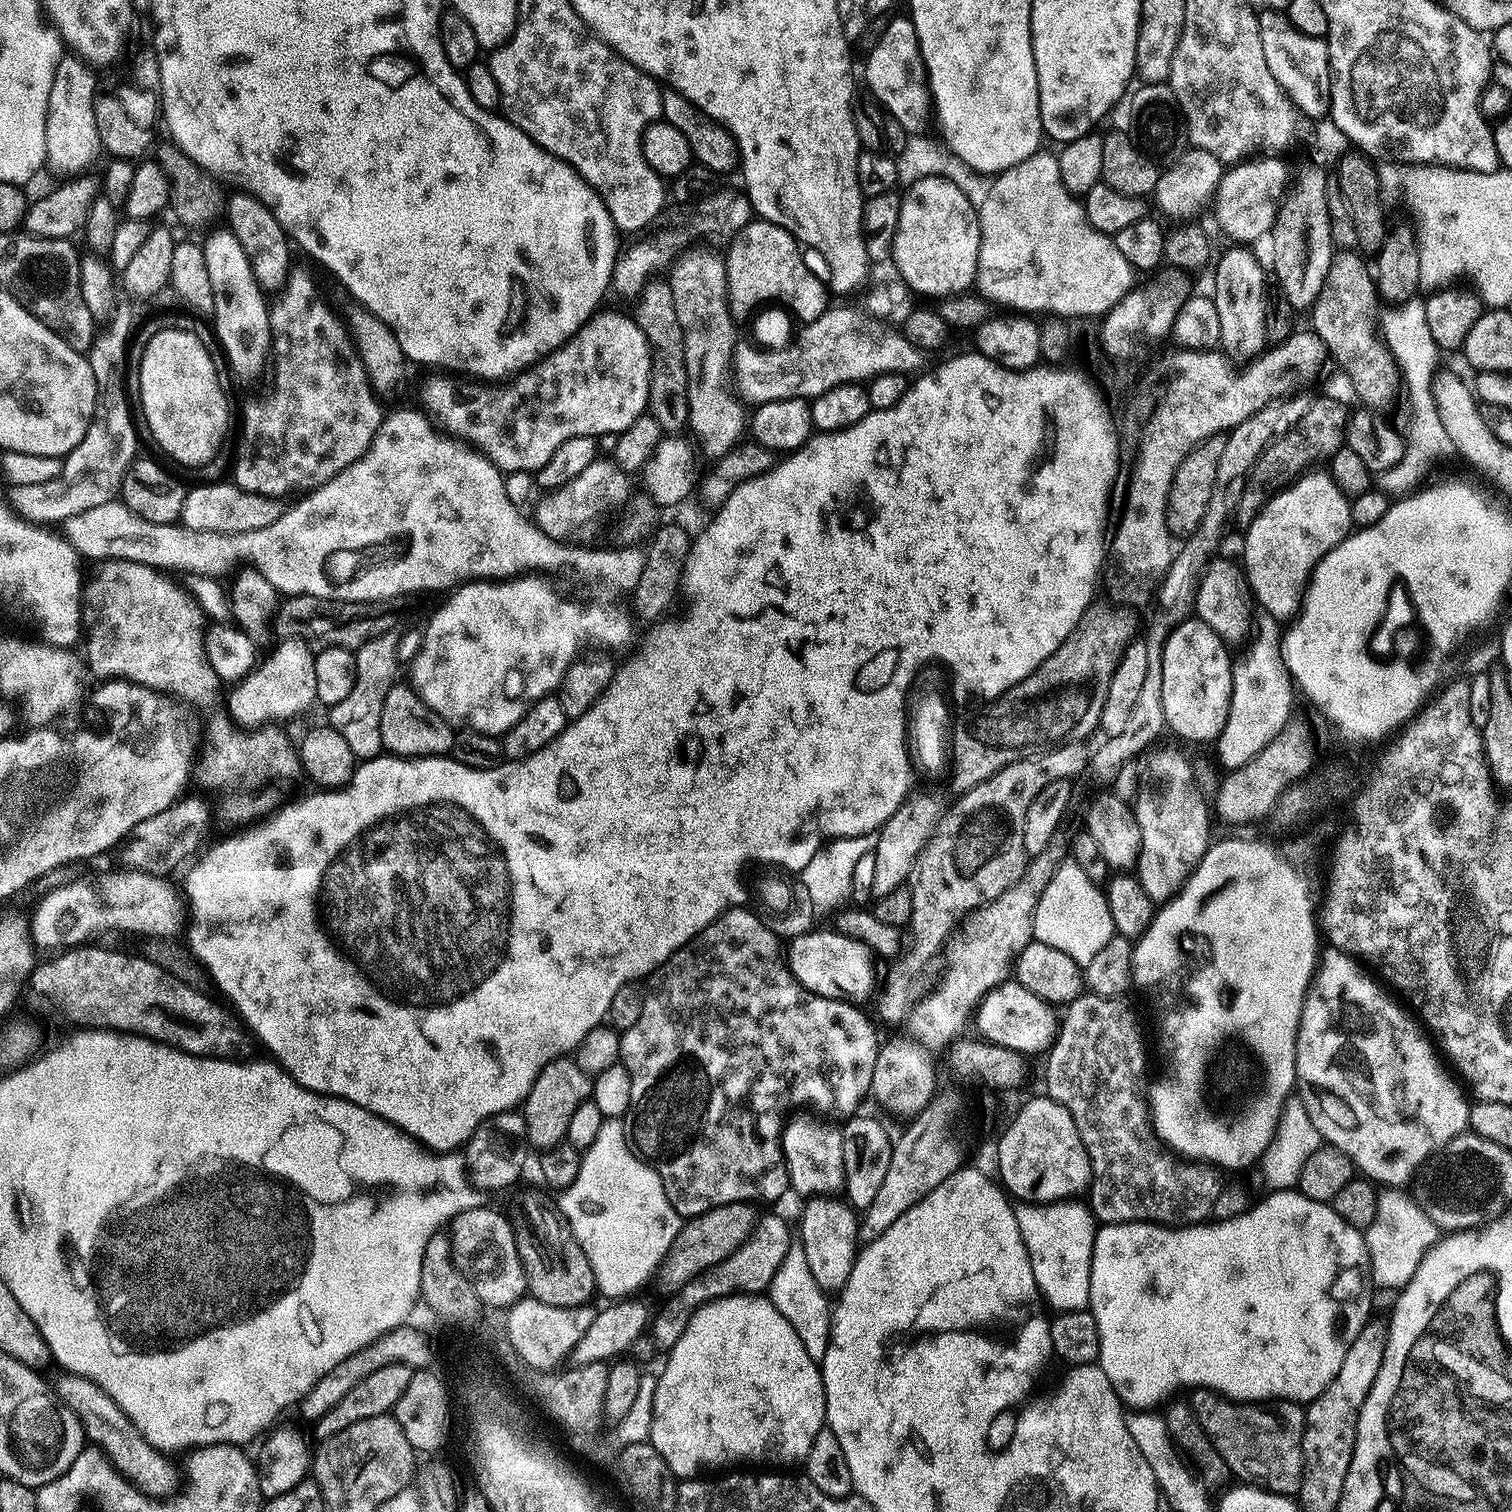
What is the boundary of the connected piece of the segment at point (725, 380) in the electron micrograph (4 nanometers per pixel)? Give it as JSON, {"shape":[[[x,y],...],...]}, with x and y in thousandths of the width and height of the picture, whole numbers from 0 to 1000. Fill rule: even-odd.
{"shape":[[[458,163],[450,166],[444,175],[444,181],[440,183],[443,192],[446,194],[446,208],[448,208],[448,216],[451,216],[452,222],[452,241],[455,251],[455,283],[460,285],[463,290],[462,296],[470,303],[479,302],[487,296],[489,288],[493,286],[493,268],[483,259],[483,243],[484,233],[487,232],[487,212],[484,211],[481,204],[481,187],[479,169],[468,163]]]}

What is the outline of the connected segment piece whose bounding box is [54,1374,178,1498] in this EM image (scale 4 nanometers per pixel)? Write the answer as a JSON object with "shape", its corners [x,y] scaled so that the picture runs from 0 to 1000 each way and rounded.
{"shape":[[[40,909],[37,915],[36,915],[36,920],[38,927],[44,933],[46,931],[50,936],[51,940],[56,944],[56,948],[61,952],[59,953],[71,964],[74,970],[83,979],[85,979],[93,987],[96,987],[101,991],[109,990],[114,986],[114,983],[116,980],[117,982],[118,980],[117,970],[116,972],[108,964],[110,962],[106,958],[97,954],[95,948],[85,940],[77,928],[61,913],[58,913],[56,910]]]}

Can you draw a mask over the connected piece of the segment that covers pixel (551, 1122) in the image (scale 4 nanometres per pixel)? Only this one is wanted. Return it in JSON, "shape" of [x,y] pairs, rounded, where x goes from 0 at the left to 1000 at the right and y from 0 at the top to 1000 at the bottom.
{"shape":[[[380,700],[365,701],[353,713],[351,724],[347,726],[345,735],[345,749],[353,759],[356,761],[366,760],[375,752],[377,739],[385,729],[392,724],[392,714],[381,704]]]}

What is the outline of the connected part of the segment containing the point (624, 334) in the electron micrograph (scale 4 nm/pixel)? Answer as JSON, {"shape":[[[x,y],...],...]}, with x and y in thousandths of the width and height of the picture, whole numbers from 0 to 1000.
{"shape":[[[395,206],[394,208],[390,210],[371,230],[366,231],[362,235],[359,235],[356,240],[351,241],[346,246],[341,247],[335,253],[315,253],[314,251],[305,250],[302,247],[291,247],[294,249],[282,249],[278,254],[278,268],[277,267],[277,269],[279,271],[280,274],[292,286],[302,291],[306,291],[308,294],[314,296],[326,308],[330,310],[334,313],[338,313],[338,312],[350,312],[350,313],[354,313],[356,312],[358,308],[361,308],[361,306],[364,306],[364,300],[366,300],[366,298],[369,298],[369,295],[372,295],[372,292],[374,292],[374,290],[382,290],[383,288],[394,288],[395,290],[399,290],[399,288],[407,289],[408,287],[413,286],[415,282],[419,282],[419,279],[422,276],[427,274],[429,269],[429,259],[430,258],[431,231],[427,226],[427,221],[425,221],[425,218],[421,216],[420,211],[417,208],[412,209],[410,206],[399,206]]]}

